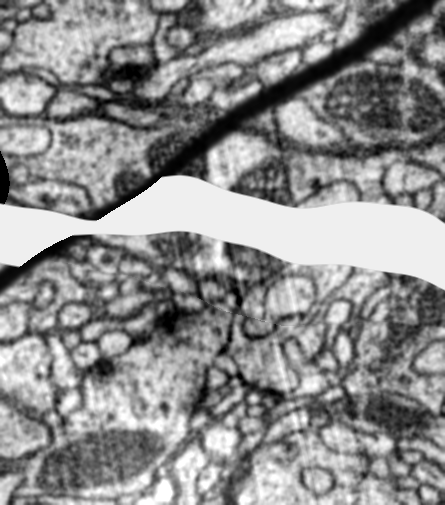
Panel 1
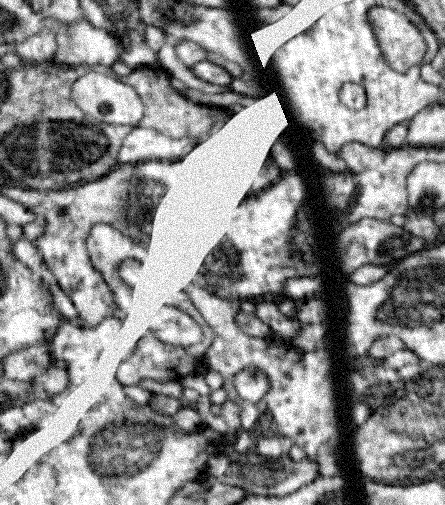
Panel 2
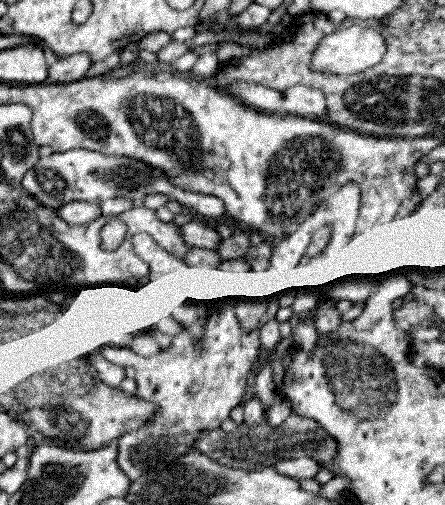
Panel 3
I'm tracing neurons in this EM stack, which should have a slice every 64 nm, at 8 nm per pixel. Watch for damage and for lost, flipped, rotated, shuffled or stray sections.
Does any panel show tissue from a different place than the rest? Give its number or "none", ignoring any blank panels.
none

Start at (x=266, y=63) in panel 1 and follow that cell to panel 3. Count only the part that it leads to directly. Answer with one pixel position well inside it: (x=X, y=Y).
(x=257, y=14)

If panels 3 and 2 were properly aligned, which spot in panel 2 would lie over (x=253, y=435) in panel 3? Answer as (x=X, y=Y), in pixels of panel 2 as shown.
(x=268, y=461)

